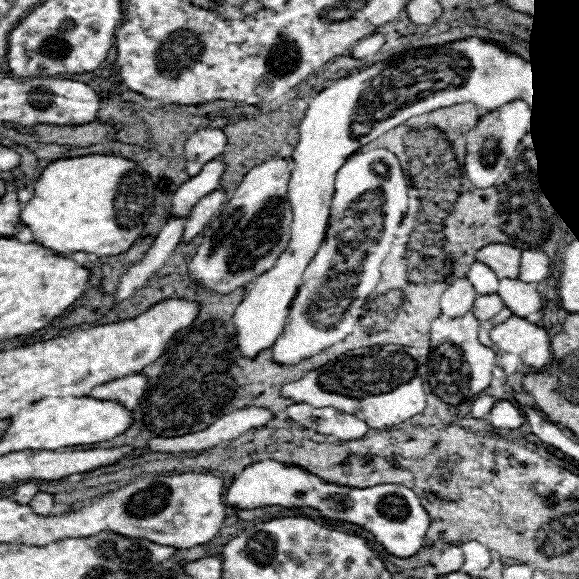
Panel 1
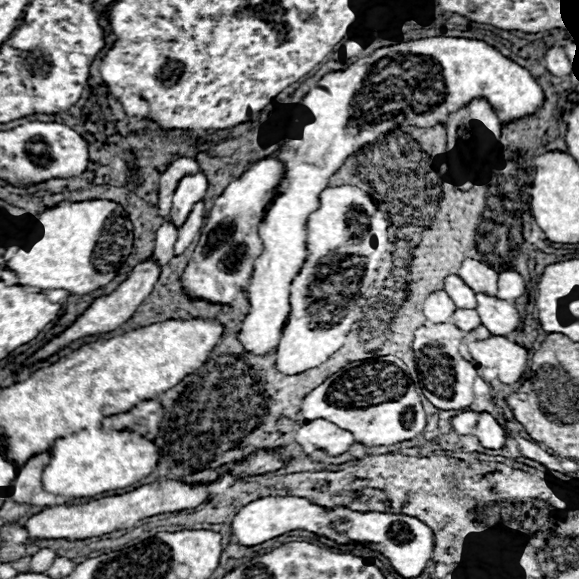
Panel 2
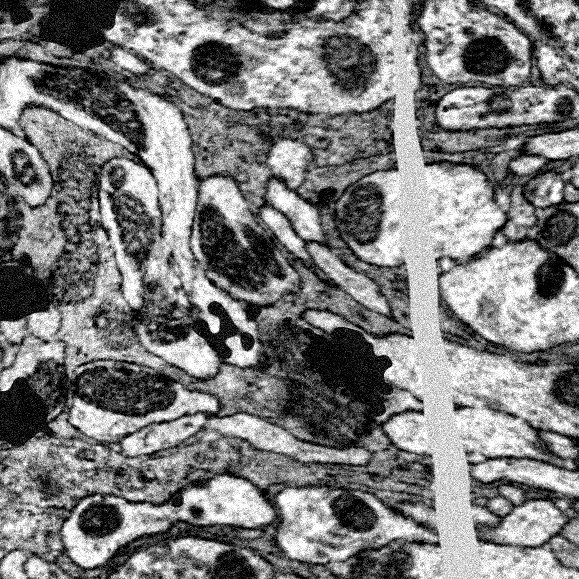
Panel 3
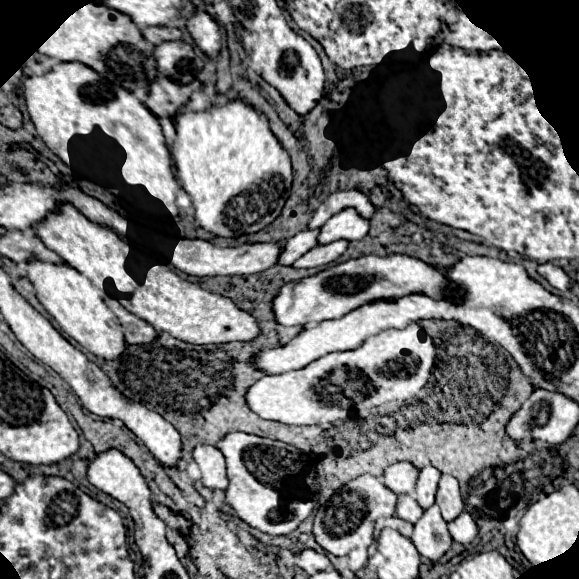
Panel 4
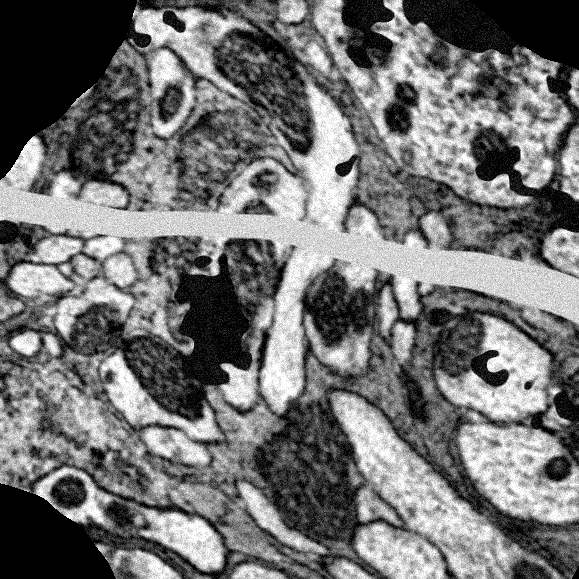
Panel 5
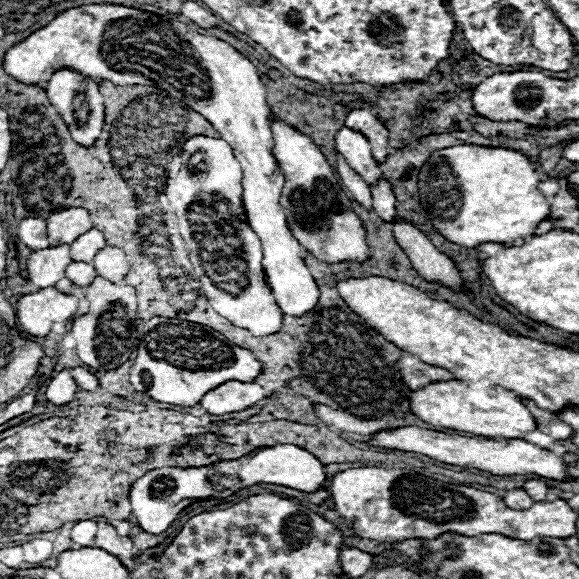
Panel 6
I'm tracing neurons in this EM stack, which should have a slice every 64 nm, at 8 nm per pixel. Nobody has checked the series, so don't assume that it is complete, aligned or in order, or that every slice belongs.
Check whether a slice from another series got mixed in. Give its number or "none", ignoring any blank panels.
none

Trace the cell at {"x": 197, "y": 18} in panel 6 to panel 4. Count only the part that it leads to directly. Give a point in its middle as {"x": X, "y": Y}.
{"x": 558, "y": 279}

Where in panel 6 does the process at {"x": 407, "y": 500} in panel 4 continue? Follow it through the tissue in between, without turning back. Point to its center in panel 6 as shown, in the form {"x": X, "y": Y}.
{"x": 81, "y": 275}

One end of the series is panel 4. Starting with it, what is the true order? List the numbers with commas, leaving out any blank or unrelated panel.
4, 2, 6, 5, 1, 3

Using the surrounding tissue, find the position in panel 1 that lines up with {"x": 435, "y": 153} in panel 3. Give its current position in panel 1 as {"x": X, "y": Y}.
{"x": 96, "y": 146}

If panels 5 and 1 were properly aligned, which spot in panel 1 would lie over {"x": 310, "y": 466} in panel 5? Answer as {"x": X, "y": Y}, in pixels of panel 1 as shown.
{"x": 206, "y": 374}

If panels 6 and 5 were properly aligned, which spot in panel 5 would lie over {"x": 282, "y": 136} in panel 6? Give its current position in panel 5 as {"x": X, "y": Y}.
{"x": 357, "y": 207}

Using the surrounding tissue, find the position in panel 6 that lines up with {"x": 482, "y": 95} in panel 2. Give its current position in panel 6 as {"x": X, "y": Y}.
{"x": 65, "y": 57}

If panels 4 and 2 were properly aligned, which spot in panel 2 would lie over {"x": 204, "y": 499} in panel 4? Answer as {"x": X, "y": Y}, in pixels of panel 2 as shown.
{"x": 351, "y": 456}

